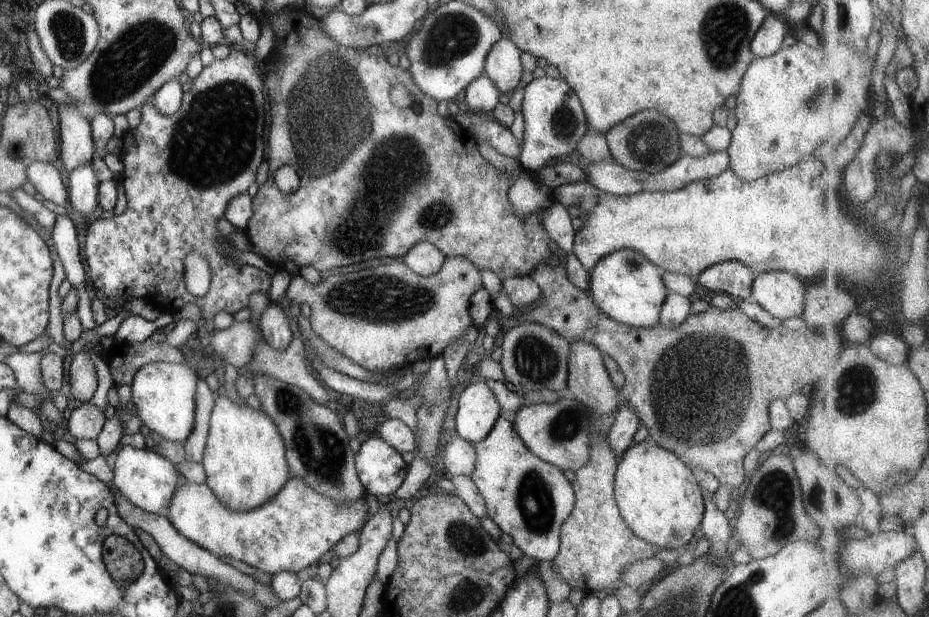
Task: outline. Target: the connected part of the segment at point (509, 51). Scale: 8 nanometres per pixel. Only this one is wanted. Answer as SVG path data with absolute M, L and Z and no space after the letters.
M507 38L495 42L484 61L484 74L500 94L515 89L522 75L521 51Z

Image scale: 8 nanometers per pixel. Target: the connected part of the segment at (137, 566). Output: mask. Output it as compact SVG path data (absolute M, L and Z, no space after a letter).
M115 534L103 539L101 558L117 586L130 584L131 578L139 575L143 567L142 557L135 546Z

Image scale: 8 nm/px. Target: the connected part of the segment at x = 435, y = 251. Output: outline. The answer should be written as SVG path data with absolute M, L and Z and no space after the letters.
M426 241L415 242L402 257L403 265L415 274L430 276L436 274L443 265L443 252Z

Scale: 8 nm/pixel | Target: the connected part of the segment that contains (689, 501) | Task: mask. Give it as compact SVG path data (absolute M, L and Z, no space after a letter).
M644 441L627 448L618 459L615 504L629 530L658 549L677 549L693 540L705 504L691 468L675 454Z

